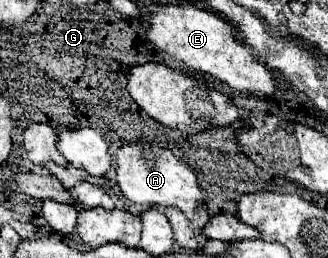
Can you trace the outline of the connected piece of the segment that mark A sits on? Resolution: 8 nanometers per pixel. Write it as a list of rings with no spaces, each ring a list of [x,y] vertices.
[[[130,143],[116,151],[116,181],[126,199],[136,205],[148,205],[158,209],[176,207],[192,219],[198,205],[204,205],[204,191],[198,183],[196,171],[176,157],[170,149],[154,149],[150,145]]]

